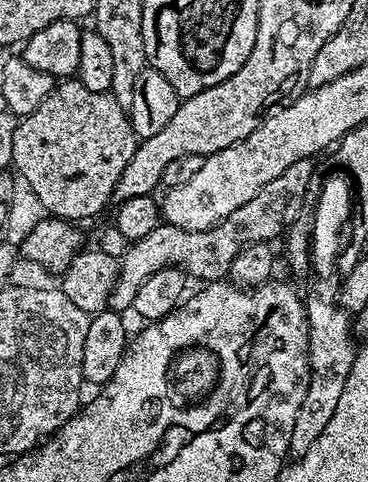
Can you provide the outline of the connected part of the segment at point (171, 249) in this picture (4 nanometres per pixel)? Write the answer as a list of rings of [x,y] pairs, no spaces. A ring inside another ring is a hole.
[[[311,158],[298,160],[298,164],[290,164],[290,168],[282,172],[282,176],[270,180],[270,184],[260,189],[254,200],[246,200],[242,208],[230,212],[230,216],[226,216],[226,220],[222,220],[217,226],[205,230],[183,230],[177,226],[161,224],[154,228],[154,232],[146,232],[142,240],[131,243],[124,251],[120,274],[108,298],[108,306],[117,312],[131,311],[142,284],[156,272],[168,267],[176,267],[189,279],[201,278],[199,281],[204,284],[227,279],[234,264],[234,256],[238,256],[242,248],[255,242],[271,243],[272,238],[279,234],[280,238],[288,230],[298,216],[302,196],[305,195],[306,184],[313,171],[314,162]]]

